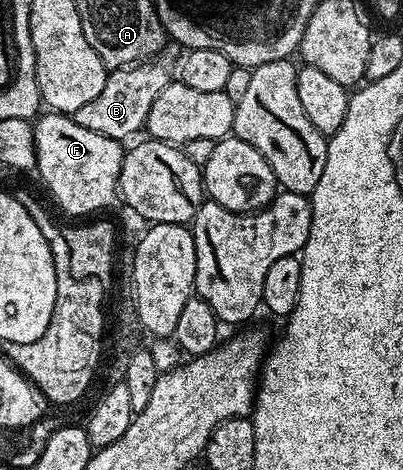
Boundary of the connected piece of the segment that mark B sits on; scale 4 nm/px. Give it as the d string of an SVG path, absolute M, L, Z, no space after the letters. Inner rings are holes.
M158 56L153 60L135 62L133 66L120 66L111 69L104 80L104 88L88 104L76 108L72 115L80 128L88 128L92 132L100 132L100 136L108 136L119 140L133 139L137 130L141 131L148 120L148 112L152 112L152 104L156 96L168 88L172 80L170 62L166 56Z

